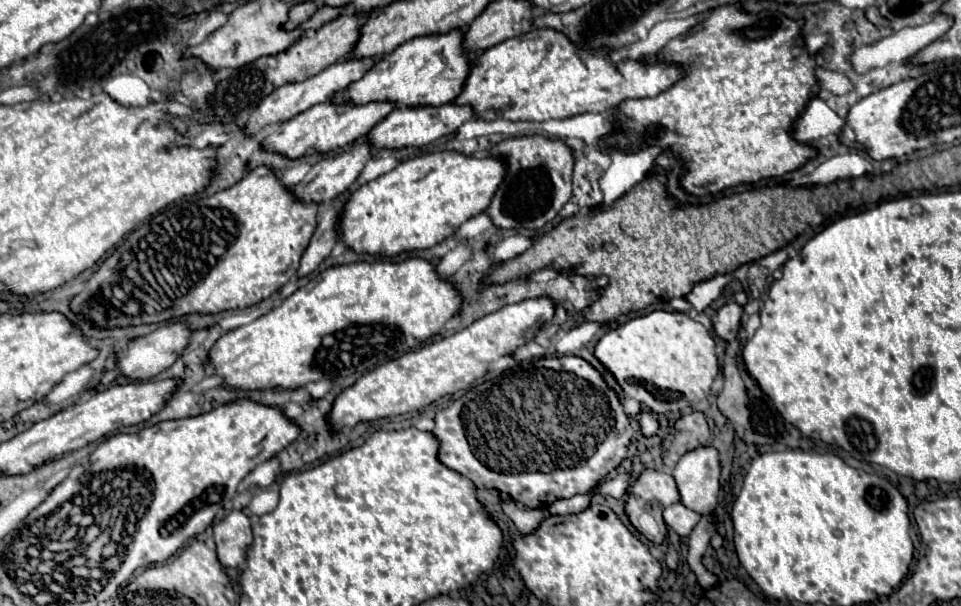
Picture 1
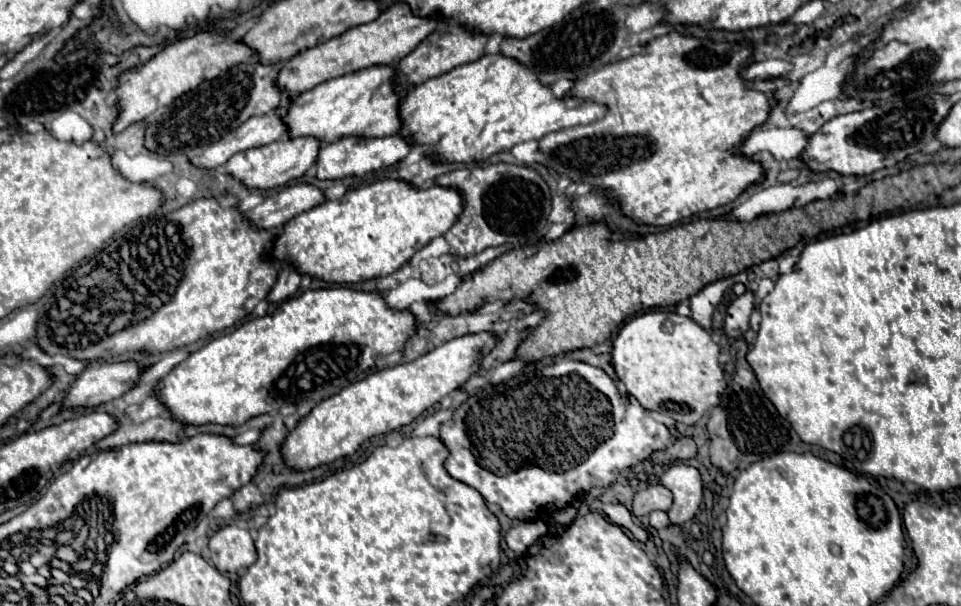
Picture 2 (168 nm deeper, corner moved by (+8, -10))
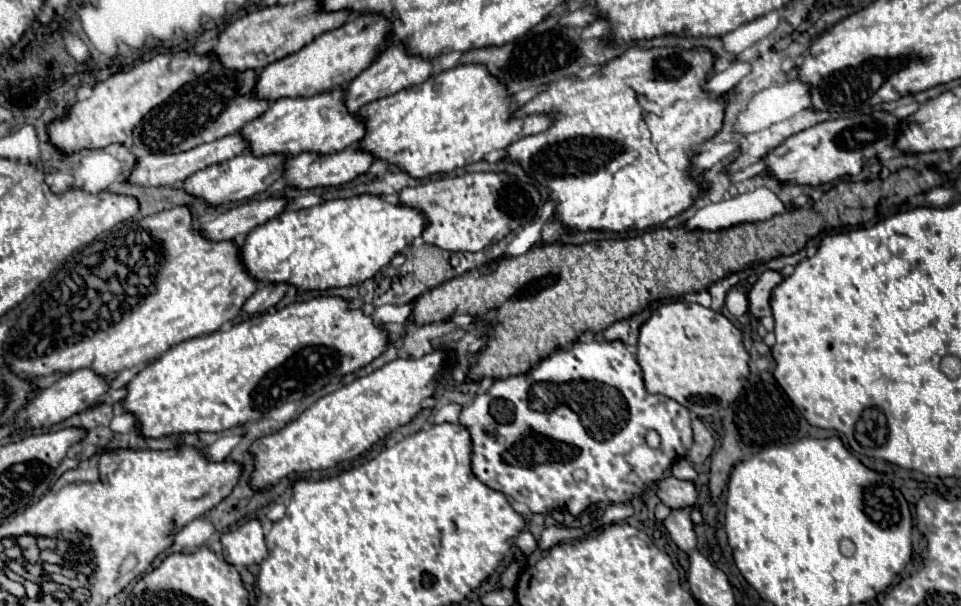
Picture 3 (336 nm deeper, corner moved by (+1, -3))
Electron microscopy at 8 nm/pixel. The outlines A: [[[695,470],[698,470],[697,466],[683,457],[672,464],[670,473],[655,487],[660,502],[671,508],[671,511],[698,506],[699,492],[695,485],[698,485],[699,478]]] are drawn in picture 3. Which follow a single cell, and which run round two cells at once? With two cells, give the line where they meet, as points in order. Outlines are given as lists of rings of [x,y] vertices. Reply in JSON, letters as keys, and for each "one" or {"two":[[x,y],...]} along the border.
{"A":{"two":[[669,473],[680,479],[696,481]]}}

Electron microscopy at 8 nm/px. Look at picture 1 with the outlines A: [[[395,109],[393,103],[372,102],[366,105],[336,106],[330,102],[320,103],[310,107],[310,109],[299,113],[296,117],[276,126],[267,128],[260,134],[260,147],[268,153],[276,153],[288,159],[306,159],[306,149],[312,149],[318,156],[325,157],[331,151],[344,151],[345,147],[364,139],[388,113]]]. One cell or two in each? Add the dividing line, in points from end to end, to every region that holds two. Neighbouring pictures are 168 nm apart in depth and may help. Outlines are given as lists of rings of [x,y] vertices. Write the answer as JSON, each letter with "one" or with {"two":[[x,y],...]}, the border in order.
{"A":"one"}

